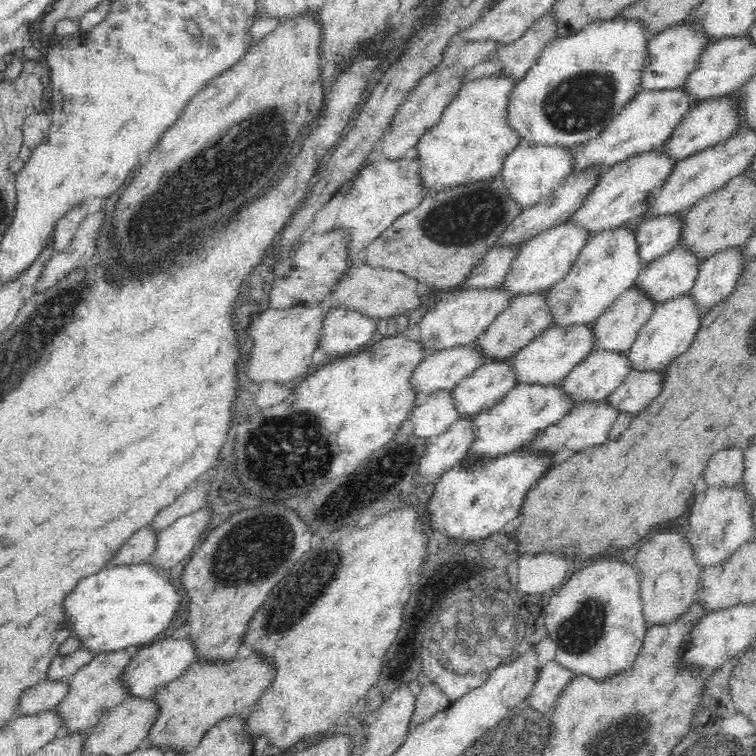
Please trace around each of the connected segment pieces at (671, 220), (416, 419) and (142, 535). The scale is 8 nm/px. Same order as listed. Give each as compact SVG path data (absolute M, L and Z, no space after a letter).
M658 216L646 219L635 231L634 239L638 245L638 257L642 265L646 265L667 252L678 247L681 222L679 216Z
M451 391L436 392L419 401L410 412L411 434L416 438L431 438L448 432L448 428L459 420Z
M148 526L134 531L111 555L106 566L130 566L144 563L151 555L156 542L157 532Z

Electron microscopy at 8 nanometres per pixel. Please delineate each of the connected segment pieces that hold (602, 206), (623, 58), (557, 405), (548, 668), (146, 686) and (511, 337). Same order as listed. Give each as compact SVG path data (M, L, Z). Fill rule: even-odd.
M652 150L638 156L632 156L620 164L601 172L590 192L577 211L567 217L568 224L586 231L589 237L603 231L622 227L630 217L635 217L645 208L645 198L670 174L676 160L670 160L661 151Z
M616 16L614 19L588 24L582 30L579 30L578 33L568 34L565 37L551 40L539 52L536 62L519 77L509 92L505 114L506 124L519 136L523 144L534 146L539 144L540 146L558 146L560 148L571 149L582 141L598 136L614 116L625 107L625 104L638 94L641 68L647 63L647 48L645 46L649 39L650 37L646 36L646 32L641 28L641 23L638 23L636 20L619 19Z
M518 384L495 405L484 408L478 414L469 417L473 428L473 439L462 460L490 460L521 449L540 429L556 424L569 413L572 407L574 404L570 403L556 384L552 386Z
M553 659L538 668L535 676L531 691L520 702L520 708L534 710L534 714L538 712L538 715L547 714L554 708L556 697L574 676L574 672L566 670Z
M161 637L149 647L133 652L129 663L125 664L118 676L118 683L121 688L125 688L130 699L149 700L157 688L178 678L194 660L195 654L189 640L182 640L181 637L178 640Z
M532 294L529 296L512 297L510 306L506 307L493 321L480 333L472 346L483 355L484 362L492 360L507 360L519 348L526 346L533 338L545 331L551 324L548 307L544 301L545 294Z

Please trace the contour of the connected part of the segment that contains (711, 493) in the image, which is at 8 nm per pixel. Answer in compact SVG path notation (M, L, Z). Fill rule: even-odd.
M700 487L700 494L694 496L688 521L684 523L685 540L691 548L695 563L703 570L721 565L753 536L751 523L752 502L745 498L741 488Z

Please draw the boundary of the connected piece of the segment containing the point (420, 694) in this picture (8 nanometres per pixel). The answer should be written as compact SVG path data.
M426 681L415 691L414 714L410 718L412 726L421 726L434 714L445 710L451 702L448 697L433 683Z

